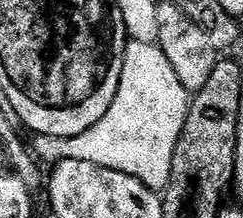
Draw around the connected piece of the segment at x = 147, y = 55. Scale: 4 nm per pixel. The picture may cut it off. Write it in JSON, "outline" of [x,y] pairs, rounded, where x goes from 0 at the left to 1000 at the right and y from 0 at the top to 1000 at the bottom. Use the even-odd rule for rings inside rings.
{"outline":[[[531,188],[510,225],[494,399],[436,532],[313,633],[144,619],[123,683],[169,748],[370,734],[370,752],[551,807],[601,862],[671,881],[708,817],[716,679],[749,624],[778,482],[774,413],[749,404],[700,275],[683,275],[654,211]]]}

